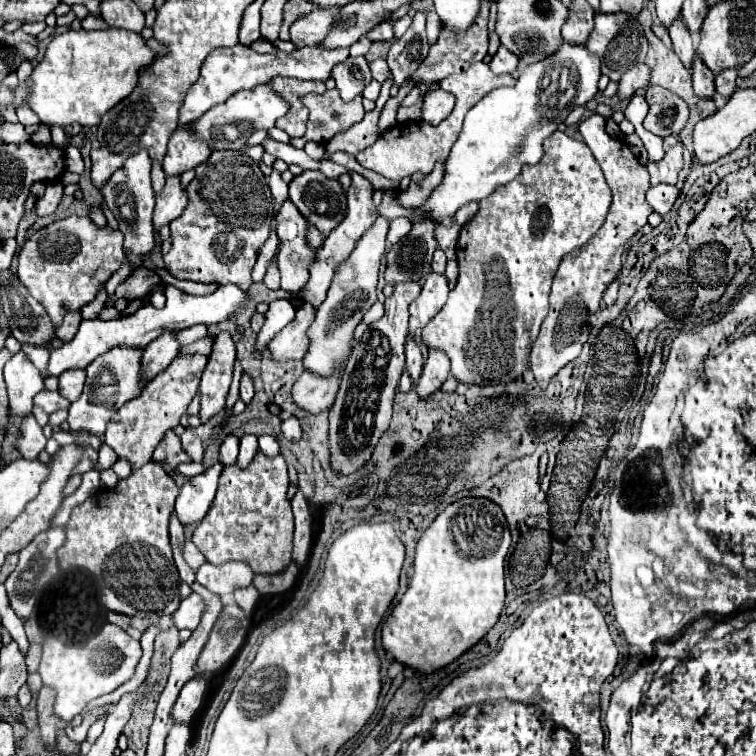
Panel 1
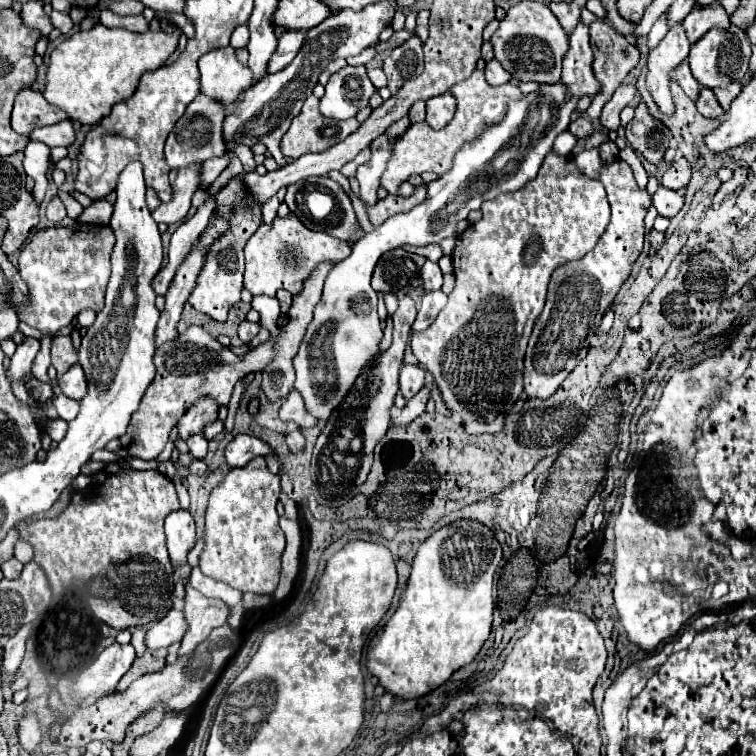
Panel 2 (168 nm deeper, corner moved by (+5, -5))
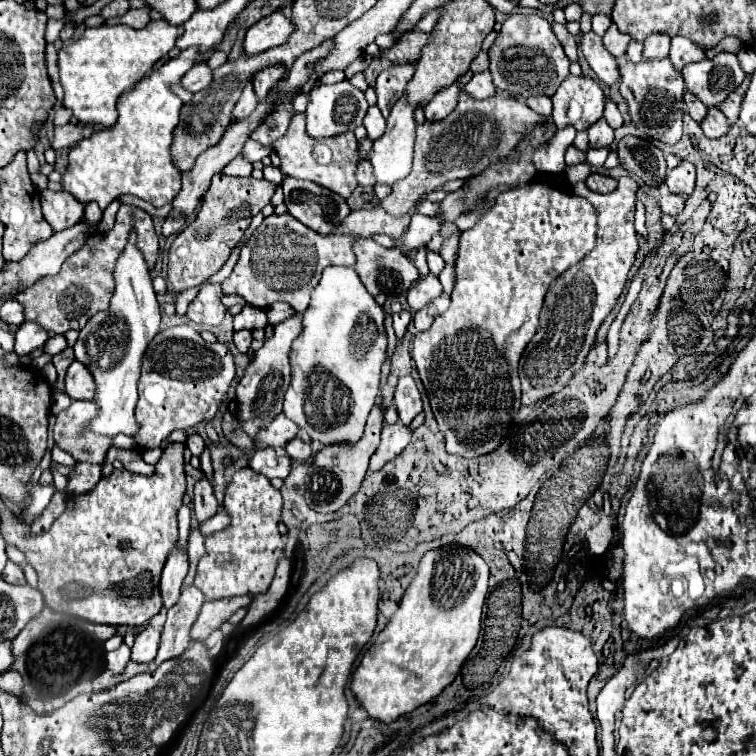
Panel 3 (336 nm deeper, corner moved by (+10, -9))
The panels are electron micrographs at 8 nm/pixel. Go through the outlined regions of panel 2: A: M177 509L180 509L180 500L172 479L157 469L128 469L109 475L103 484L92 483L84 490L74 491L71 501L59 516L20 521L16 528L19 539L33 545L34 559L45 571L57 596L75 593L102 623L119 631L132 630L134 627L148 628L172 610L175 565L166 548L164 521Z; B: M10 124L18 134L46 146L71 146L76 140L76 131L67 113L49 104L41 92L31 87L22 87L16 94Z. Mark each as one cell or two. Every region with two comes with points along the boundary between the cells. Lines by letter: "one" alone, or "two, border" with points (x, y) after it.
A: one
B: two, border (67, 119), (39, 126), (27, 135)

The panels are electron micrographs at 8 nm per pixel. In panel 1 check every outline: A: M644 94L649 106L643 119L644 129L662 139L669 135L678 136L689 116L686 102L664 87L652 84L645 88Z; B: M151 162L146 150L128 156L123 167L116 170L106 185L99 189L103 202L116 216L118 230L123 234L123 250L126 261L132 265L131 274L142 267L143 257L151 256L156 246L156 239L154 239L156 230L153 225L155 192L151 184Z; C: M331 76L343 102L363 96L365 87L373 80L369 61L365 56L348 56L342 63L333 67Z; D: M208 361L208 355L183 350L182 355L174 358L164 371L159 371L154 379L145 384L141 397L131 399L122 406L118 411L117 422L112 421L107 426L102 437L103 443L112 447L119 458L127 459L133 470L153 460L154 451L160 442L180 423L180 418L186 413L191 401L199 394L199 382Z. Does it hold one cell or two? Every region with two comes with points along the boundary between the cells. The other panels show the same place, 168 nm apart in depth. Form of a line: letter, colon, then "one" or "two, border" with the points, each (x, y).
A: one
B: one
C: one
D: one

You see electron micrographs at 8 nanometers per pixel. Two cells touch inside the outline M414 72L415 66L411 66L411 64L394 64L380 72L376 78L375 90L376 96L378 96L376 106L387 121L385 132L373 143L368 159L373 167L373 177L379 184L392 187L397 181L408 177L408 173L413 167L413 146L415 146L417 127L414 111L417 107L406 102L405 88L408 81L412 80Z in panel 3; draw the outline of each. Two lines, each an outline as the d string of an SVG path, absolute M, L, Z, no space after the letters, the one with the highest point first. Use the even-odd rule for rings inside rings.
M394 64L378 74L375 83L376 96L378 96L376 106L383 118L387 119L392 105L405 95L405 88L408 81L412 80L414 72L415 66L411 64Z
M405 95L401 96L396 104L392 105L389 116L387 116L386 128L382 137L378 138L372 145L369 152L369 161L373 167L373 177L379 184L393 186L397 181L408 177L413 167L413 146L415 146L415 136L417 123L414 119L414 111L417 107L406 102Z

